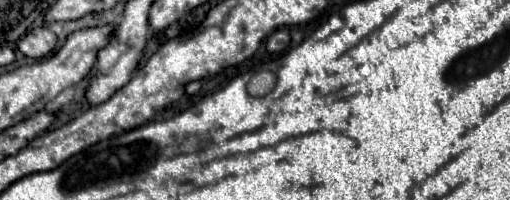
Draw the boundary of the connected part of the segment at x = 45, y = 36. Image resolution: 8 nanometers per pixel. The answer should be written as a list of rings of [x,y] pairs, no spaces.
[[[47,26],[33,28],[25,38],[17,42],[19,50],[29,58],[45,58],[55,50],[55,44],[57,44],[57,36]]]

